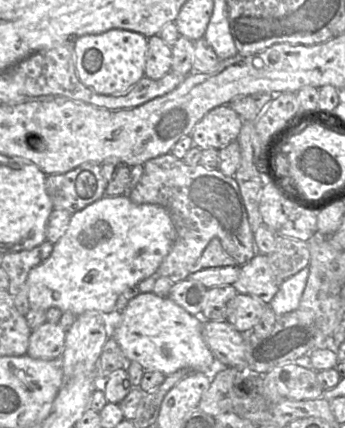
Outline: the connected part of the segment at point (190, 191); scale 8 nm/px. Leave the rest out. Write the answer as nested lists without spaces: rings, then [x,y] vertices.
[[[171,153],[147,161],[137,185],[127,195],[136,204],[157,204],[170,214],[175,227],[175,239],[157,272],[173,283],[188,278],[191,268],[213,239],[219,239],[222,248],[239,266],[250,262],[257,254],[253,232],[240,187],[234,178],[220,170],[202,165],[188,166]]]

